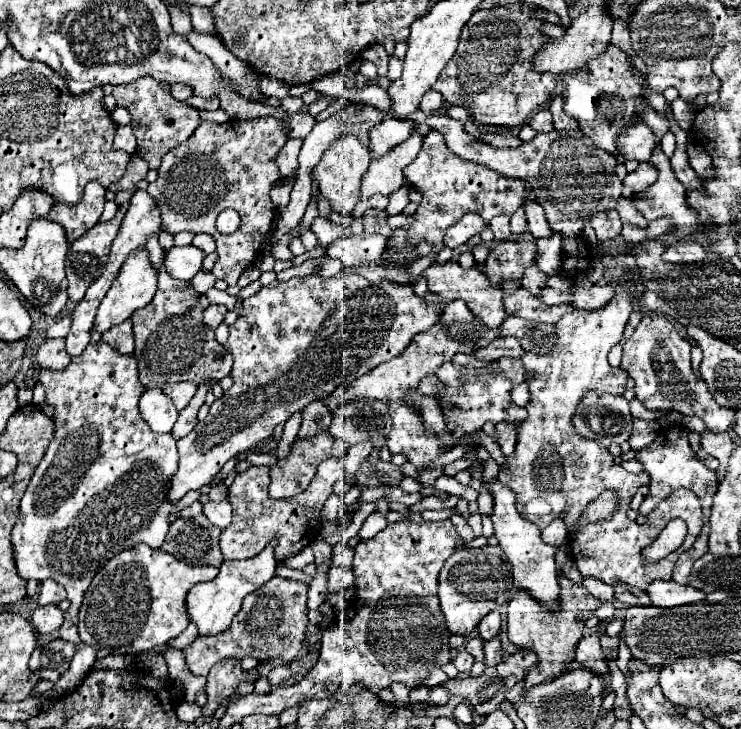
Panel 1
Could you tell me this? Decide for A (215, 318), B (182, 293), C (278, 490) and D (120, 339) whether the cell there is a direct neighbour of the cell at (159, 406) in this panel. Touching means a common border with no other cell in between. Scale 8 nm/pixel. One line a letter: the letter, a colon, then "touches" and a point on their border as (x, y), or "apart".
A: apart
B: touches (153, 387)
C: apart
D: apart

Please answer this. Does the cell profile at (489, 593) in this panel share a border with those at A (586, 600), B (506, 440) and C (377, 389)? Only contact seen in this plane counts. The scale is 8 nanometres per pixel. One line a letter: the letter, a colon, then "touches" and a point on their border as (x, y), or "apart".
A: touches (510, 599)
B: apart
C: apart

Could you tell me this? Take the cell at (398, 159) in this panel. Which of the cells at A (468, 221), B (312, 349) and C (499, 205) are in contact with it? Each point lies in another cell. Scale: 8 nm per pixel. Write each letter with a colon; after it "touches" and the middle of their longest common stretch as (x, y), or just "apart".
A: apart
B: apart
C: touches (412, 160)

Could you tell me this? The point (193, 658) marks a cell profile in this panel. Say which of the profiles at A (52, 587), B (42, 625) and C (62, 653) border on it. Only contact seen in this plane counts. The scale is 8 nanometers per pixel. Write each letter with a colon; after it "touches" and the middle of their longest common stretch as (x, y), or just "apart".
A: apart
B: apart
C: apart

